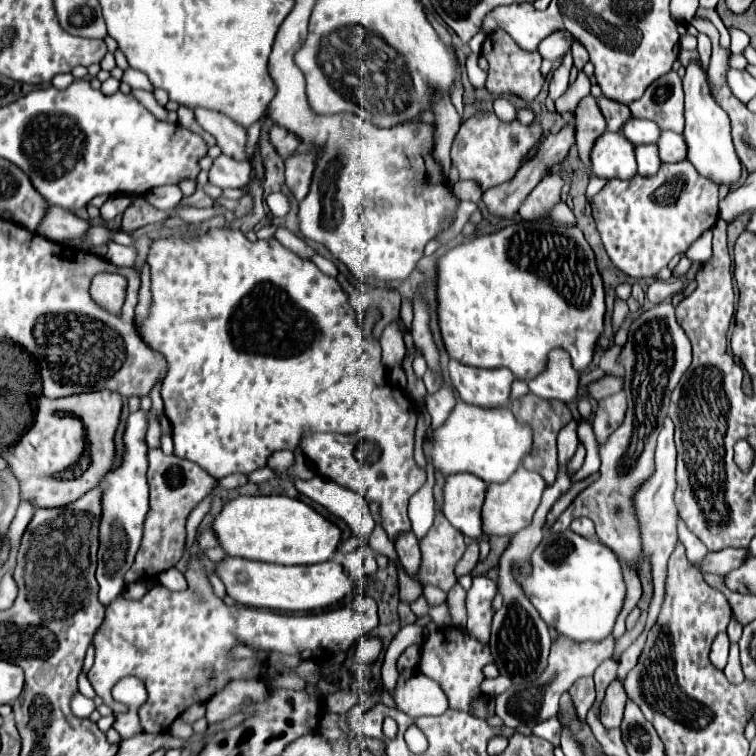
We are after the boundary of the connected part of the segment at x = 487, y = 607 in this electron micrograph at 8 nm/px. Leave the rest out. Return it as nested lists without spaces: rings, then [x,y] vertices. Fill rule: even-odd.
[[[473,577],[473,585],[467,591],[467,631],[483,645],[489,643],[493,621],[493,599],[497,595],[497,583],[489,577]]]

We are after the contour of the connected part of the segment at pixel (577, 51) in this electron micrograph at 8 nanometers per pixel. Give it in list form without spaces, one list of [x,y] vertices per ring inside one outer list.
[[[575,41],[575,43],[573,43],[573,47],[571,47],[571,53],[573,53],[575,67],[581,71],[581,69],[583,69],[583,65],[589,61],[589,55],[587,55],[585,47],[583,47],[579,41]]]

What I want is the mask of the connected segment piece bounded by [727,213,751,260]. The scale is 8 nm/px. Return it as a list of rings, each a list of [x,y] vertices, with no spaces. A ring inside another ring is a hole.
[[[745,213],[745,215],[741,215],[741,217],[737,217],[737,221],[731,221],[727,227],[727,244],[728,250],[733,260],[733,250],[735,241],[737,241],[737,235],[741,233],[741,231],[745,231],[745,225],[747,225],[747,221],[749,221],[749,217],[751,217],[751,213]]]

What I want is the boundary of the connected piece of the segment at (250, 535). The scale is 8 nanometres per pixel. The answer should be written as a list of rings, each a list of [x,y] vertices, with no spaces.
[[[285,495],[237,497],[229,501],[213,523],[221,547],[229,557],[279,565],[311,565],[333,559],[341,543],[341,529],[313,507]]]

